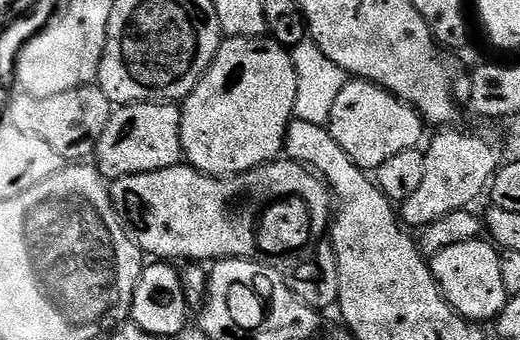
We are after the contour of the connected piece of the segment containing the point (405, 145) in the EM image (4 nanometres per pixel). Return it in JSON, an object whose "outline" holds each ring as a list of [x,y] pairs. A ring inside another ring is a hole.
{"outline":[[[348,80],[334,102],[327,128],[355,166],[365,172],[375,172],[390,156],[417,149],[426,123],[413,106],[381,86],[367,80]]]}

